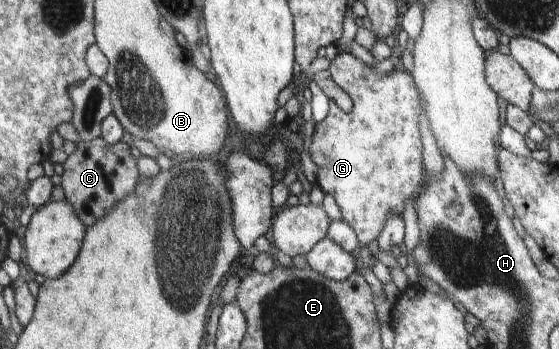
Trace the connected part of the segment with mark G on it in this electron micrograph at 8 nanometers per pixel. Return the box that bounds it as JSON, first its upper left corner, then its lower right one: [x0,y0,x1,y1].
[308,52,425,253]

